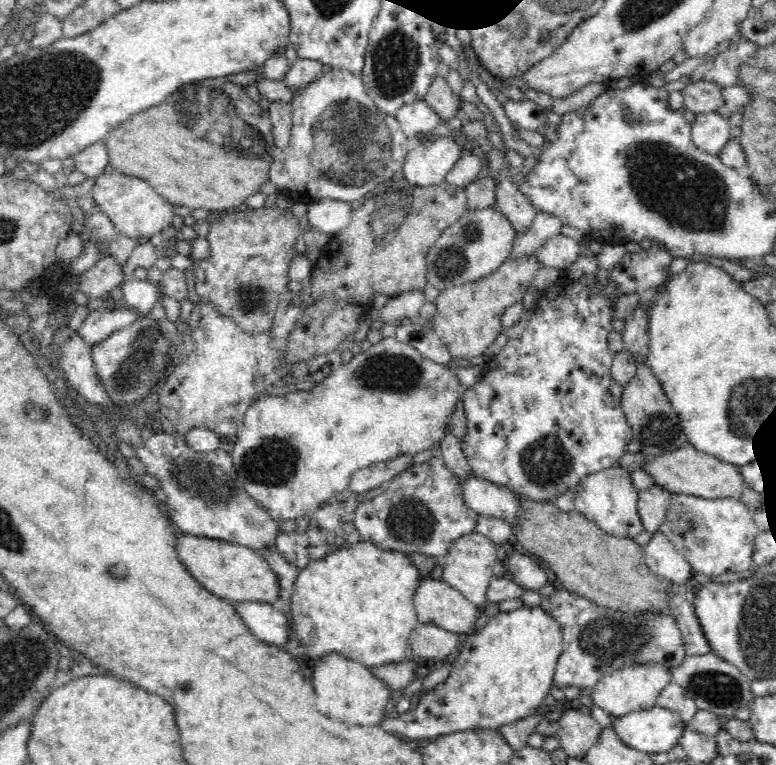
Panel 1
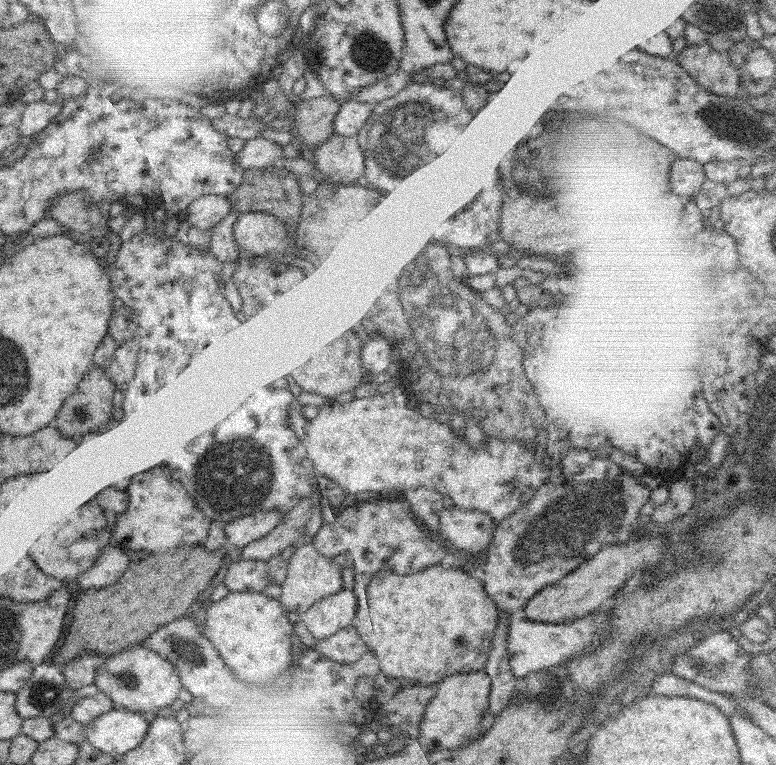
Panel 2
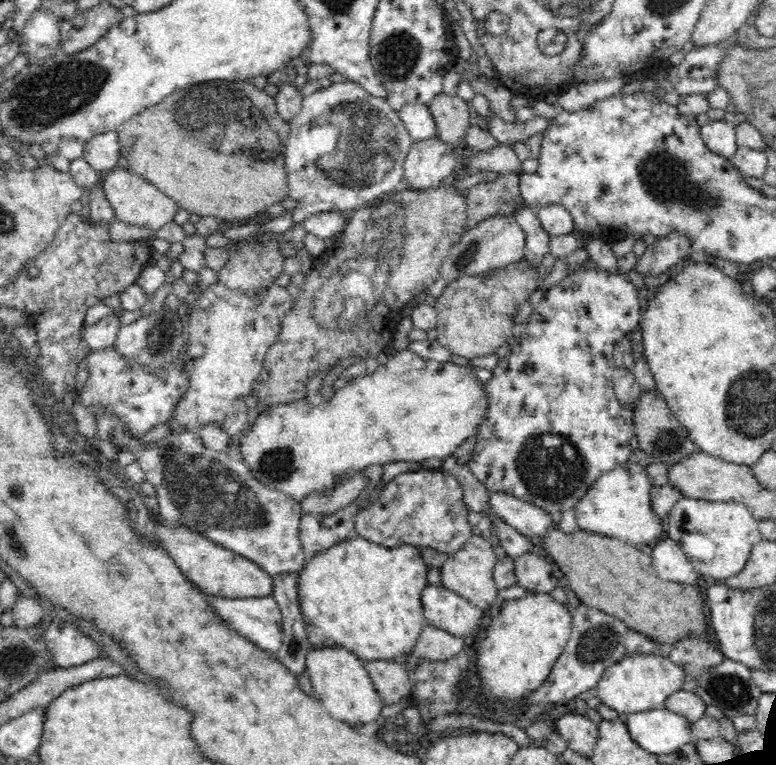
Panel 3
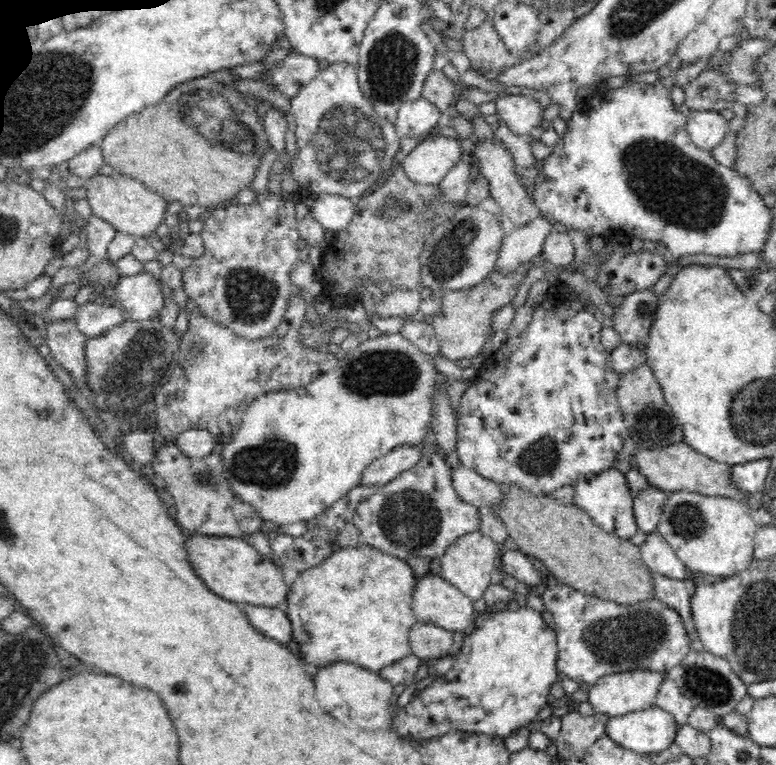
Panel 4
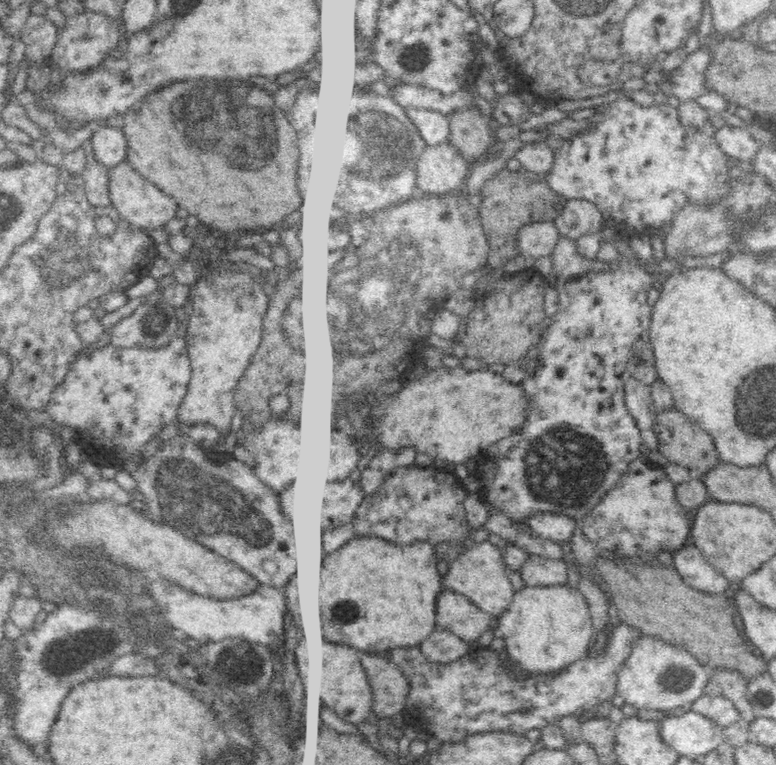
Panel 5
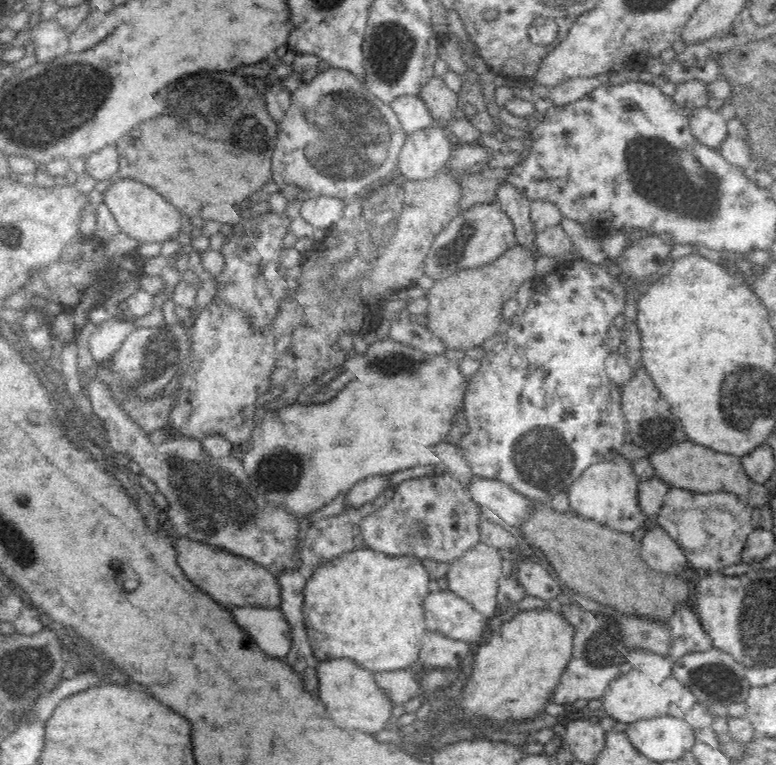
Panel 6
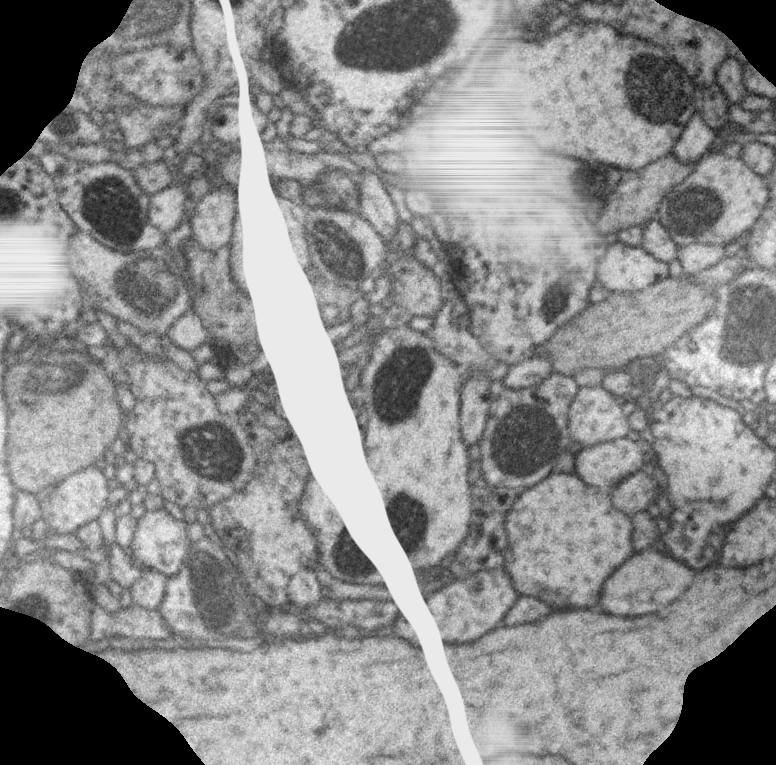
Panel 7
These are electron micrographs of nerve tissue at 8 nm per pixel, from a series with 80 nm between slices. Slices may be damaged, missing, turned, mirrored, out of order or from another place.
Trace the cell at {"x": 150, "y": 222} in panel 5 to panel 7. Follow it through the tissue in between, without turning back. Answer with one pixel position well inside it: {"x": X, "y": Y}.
{"x": 79, "y": 499}

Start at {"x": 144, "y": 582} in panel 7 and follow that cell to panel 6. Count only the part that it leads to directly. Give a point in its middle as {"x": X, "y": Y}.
{"x": 107, "y": 337}

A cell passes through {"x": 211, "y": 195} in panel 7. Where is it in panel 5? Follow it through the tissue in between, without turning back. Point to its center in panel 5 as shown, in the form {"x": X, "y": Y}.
{"x": 442, "y": 169}

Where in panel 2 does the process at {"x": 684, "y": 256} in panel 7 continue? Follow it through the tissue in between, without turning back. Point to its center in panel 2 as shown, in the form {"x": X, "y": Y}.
{"x": 112, "y": 563}

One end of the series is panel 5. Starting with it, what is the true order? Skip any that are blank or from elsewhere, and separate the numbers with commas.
5, 2, 3, 6, 1, 4, 7

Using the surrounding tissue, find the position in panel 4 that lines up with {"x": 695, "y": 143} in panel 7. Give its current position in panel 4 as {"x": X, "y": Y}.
{"x": 741, "y": 479}

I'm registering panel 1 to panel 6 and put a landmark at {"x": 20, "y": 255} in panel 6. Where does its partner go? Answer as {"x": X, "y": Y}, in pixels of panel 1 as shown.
{"x": 14, "y": 247}

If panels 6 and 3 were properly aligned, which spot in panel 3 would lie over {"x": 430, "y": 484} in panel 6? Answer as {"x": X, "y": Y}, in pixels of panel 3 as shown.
{"x": 424, "y": 476}

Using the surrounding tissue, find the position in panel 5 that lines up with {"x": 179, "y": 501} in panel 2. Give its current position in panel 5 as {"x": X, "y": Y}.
{"x": 616, "y": 496}

